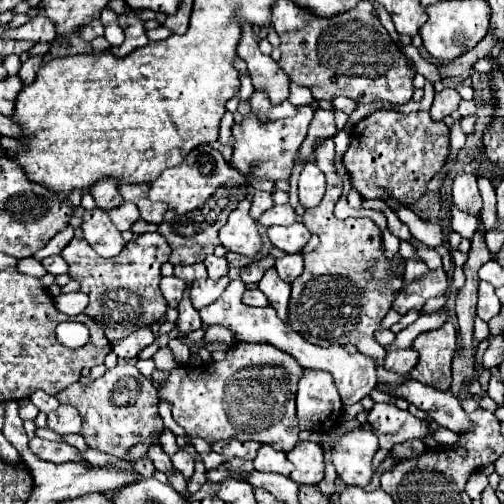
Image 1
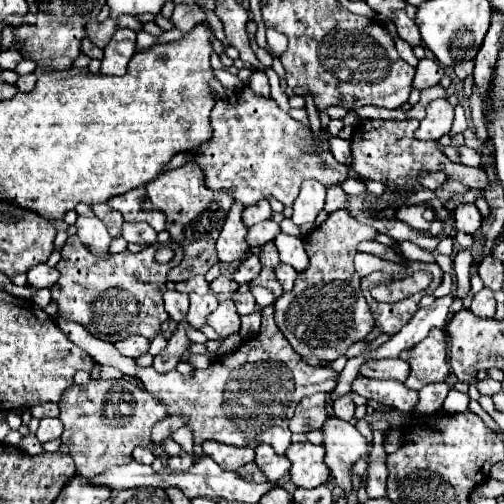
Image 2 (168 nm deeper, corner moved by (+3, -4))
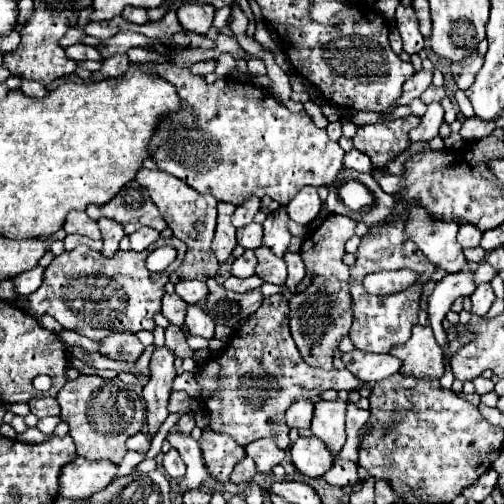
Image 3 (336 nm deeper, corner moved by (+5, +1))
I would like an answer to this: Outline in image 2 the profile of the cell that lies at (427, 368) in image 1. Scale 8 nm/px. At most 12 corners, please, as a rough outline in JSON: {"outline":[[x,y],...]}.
{"outline":[[442,329],[400,353],[410,363],[404,381],[418,391],[450,375]]}

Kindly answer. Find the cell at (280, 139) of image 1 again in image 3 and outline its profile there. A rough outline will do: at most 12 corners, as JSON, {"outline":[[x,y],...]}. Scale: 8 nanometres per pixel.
{"outline":[[142,64],[190,104],[160,170],[236,206],[332,184],[344,150],[250,82]]}

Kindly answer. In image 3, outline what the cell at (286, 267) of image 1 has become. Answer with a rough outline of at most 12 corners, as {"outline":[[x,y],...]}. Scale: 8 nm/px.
{"outline":[[264,246],[256,250],[256,276],[286,284],[286,264]]}

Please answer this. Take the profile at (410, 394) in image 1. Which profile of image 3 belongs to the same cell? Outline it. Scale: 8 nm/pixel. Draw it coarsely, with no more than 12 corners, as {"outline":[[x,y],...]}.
{"outline":[[264,298],[194,380],[210,430],[290,446],[284,412],[346,368],[306,364],[288,300]]}

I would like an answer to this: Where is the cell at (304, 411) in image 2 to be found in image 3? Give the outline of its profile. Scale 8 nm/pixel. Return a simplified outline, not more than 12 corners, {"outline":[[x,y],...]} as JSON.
{"outline":[[298,400],[286,410],[290,428],[310,428],[314,402]]}

